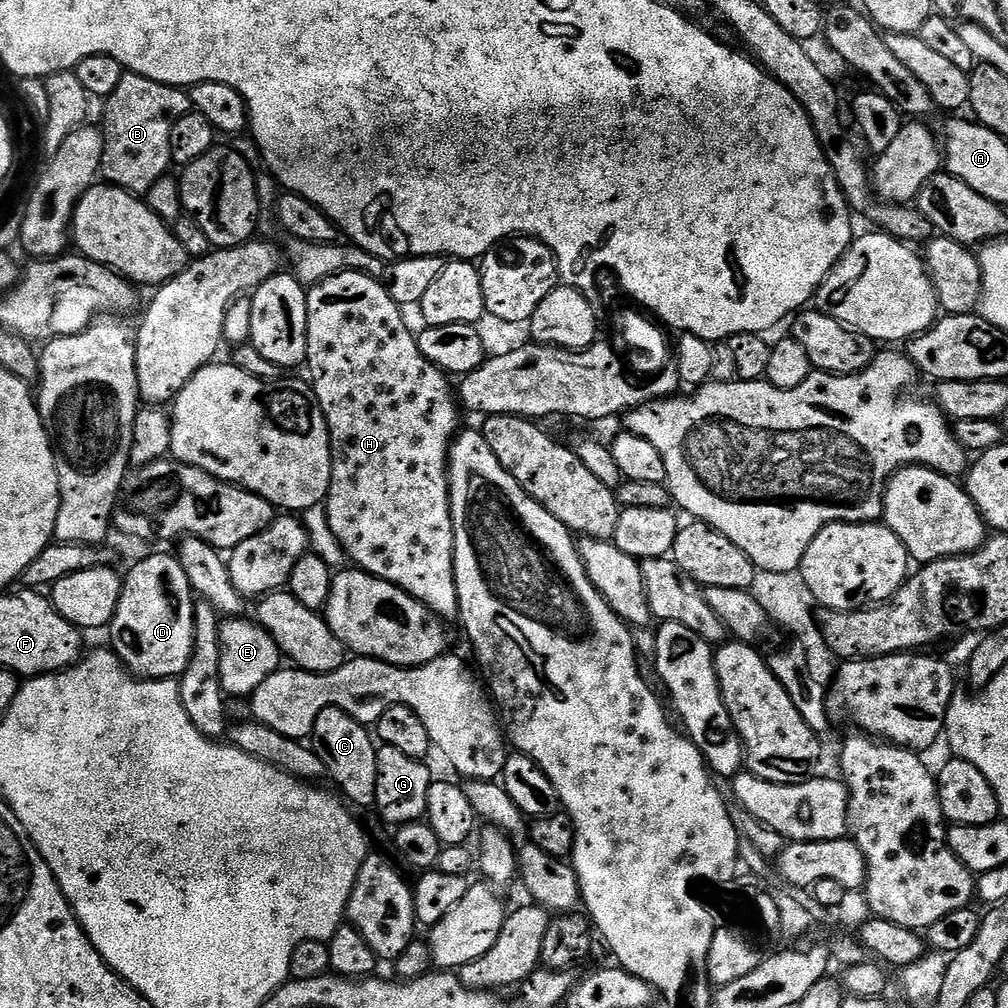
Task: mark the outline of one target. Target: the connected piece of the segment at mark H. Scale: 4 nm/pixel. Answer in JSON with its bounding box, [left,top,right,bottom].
[306,270,461,617]

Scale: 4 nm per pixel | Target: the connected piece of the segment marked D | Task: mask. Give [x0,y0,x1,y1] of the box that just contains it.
[110,555,198,680]

